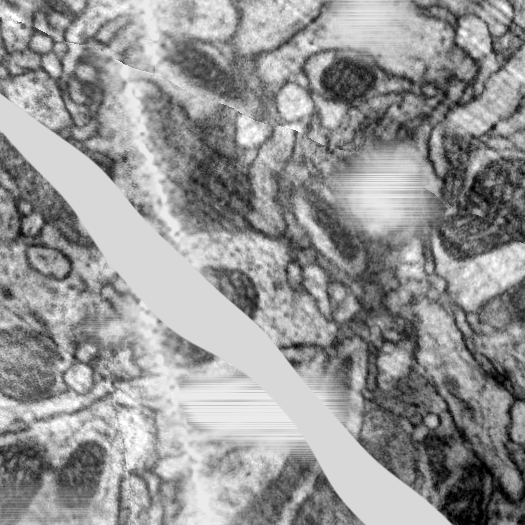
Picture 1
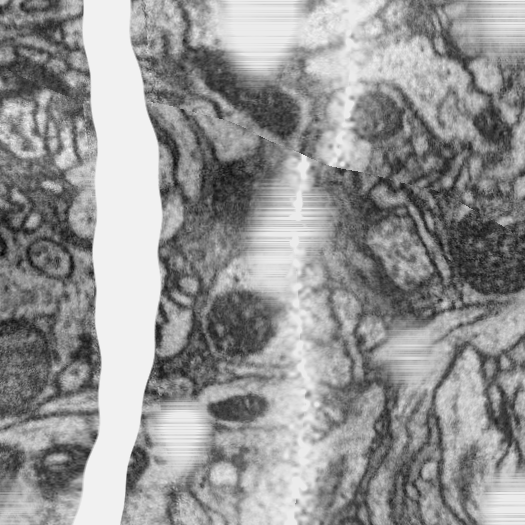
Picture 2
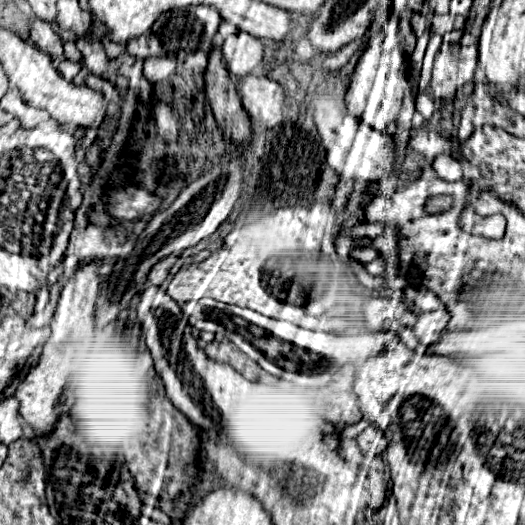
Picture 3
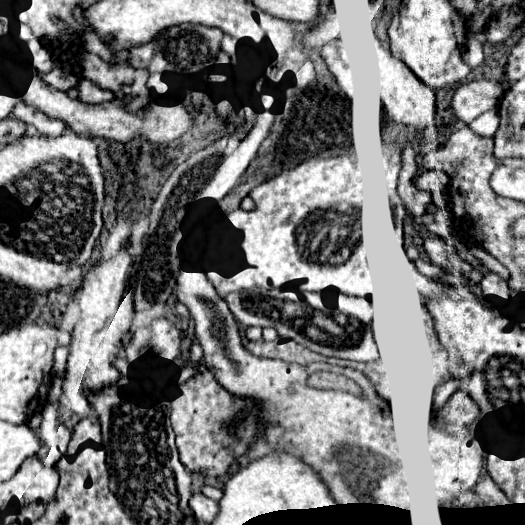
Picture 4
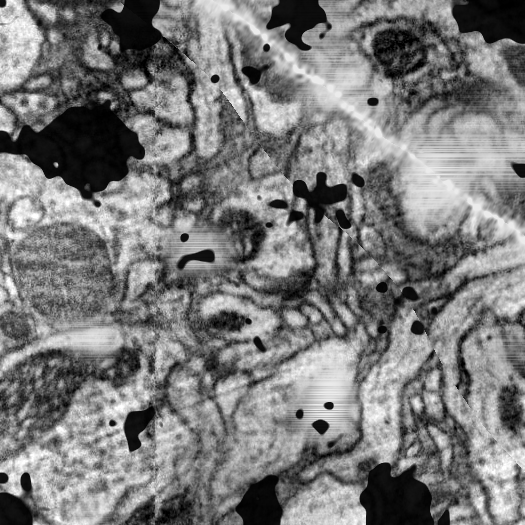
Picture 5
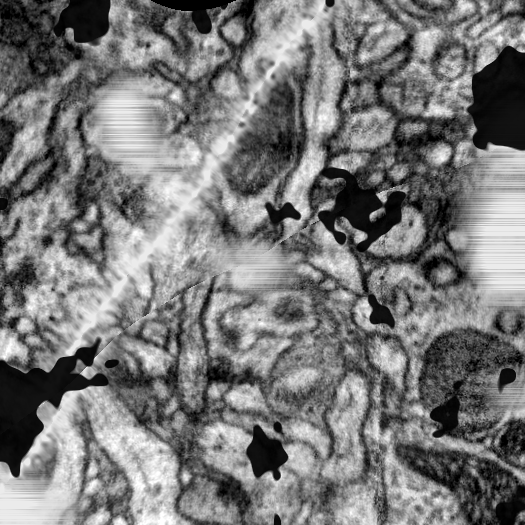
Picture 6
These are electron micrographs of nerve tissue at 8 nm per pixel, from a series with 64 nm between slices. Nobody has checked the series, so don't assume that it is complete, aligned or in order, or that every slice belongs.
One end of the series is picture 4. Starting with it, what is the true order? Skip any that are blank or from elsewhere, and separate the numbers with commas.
4, 3, 1, 2, 5, 6

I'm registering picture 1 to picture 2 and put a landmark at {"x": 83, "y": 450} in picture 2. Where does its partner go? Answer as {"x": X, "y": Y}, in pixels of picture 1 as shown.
{"x": 99, "y": 440}

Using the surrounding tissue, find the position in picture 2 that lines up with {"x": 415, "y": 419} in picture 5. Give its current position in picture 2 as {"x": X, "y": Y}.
{"x": 415, "y": 511}

